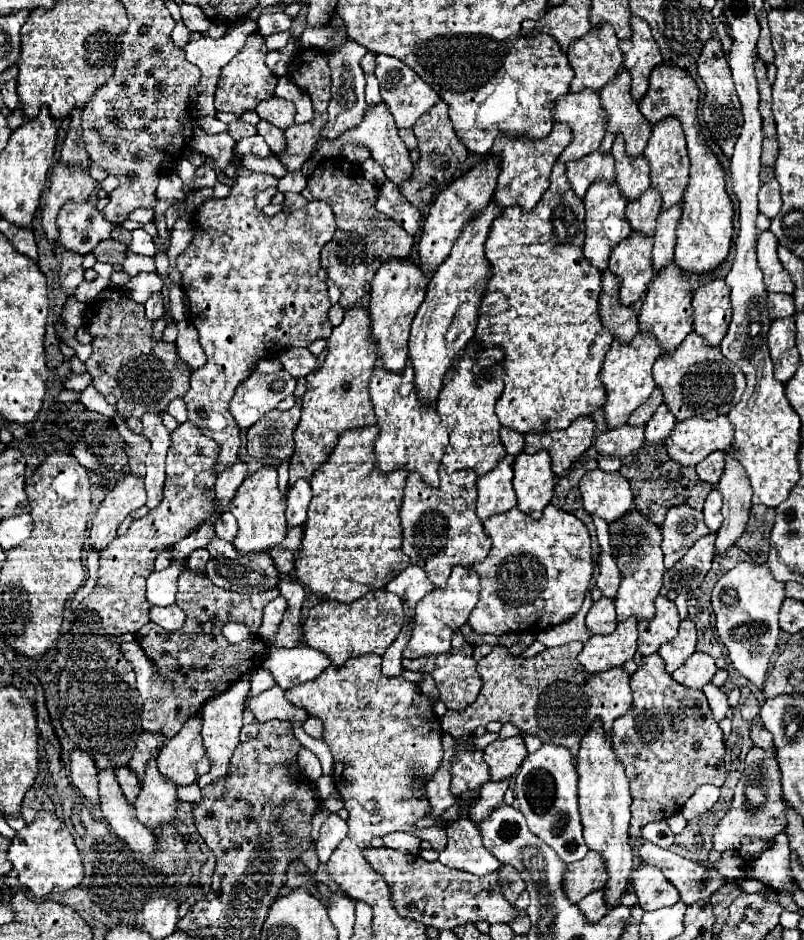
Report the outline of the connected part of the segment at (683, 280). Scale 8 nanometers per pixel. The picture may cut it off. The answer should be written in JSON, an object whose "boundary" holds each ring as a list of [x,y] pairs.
{"boundary":[[[674,264],[666,266],[664,270],[660,270],[654,276],[654,280],[652,280],[644,300],[642,300],[638,326],[640,326],[640,330],[650,332],[658,340],[664,356],[674,354],[678,344],[692,332],[692,306],[690,306],[690,300],[692,300],[690,282],[688,282],[686,274]]]}

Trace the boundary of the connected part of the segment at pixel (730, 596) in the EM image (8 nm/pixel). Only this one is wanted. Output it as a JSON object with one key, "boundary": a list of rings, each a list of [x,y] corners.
{"boundary":[[[738,562],[716,582],[712,590],[712,608],[716,614],[718,636],[728,648],[734,668],[758,690],[764,684],[768,660],[778,642],[778,612],[784,598],[784,584],[772,578],[768,564],[756,562]]]}

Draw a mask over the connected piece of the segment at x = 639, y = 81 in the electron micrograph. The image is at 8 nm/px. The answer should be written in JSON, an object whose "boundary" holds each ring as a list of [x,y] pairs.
{"boundary":[[[636,16],[632,18],[632,34],[632,40],[620,42],[620,50],[624,52],[624,68],[632,76],[630,94],[638,102],[648,92],[650,72],[662,62],[662,56],[652,38],[650,26]]]}

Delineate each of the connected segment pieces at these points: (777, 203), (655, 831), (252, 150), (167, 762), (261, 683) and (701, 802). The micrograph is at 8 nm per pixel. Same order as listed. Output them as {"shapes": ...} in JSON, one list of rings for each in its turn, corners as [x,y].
{"shapes":[[[[770,180],[766,184],[762,184],[760,192],[758,192],[758,210],[762,214],[766,214],[768,218],[774,218],[778,214],[782,206],[782,200],[780,200],[780,186],[776,180]]],[[[659,820],[642,826],[640,838],[650,840],[650,842],[654,842],[654,844],[660,846],[660,848],[668,849],[672,846],[675,835],[670,829],[670,826],[668,826],[666,820]]],[[[256,134],[256,136],[242,138],[240,142],[236,142],[234,154],[236,154],[236,158],[244,158],[246,154],[254,154],[256,158],[268,158],[272,152],[270,152],[270,146],[266,144],[266,140],[260,134]]],[[[192,716],[174,738],[166,740],[158,754],[158,770],[162,778],[176,786],[188,786],[198,782],[198,778],[210,770],[200,730],[202,718]]],[[[258,668],[258,670],[254,672],[254,676],[252,676],[252,692],[254,692],[254,694],[260,694],[260,692],[272,688],[272,686],[274,686],[274,680],[272,680],[270,672]]],[[[704,784],[700,786],[688,800],[686,804],[682,806],[682,814],[686,820],[692,820],[704,812],[708,812],[714,802],[720,798],[720,788],[718,786],[712,786],[712,784]]]]}

